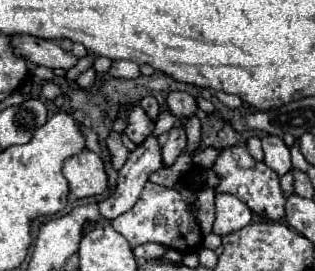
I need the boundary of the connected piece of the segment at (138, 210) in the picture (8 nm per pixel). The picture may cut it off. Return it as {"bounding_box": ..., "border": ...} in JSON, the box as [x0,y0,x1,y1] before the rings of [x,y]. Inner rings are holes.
{"bounding_box":[111,179,203,253],"border":[[[185,179],[185,187],[183,187],[183,183],[179,183],[173,189],[159,187],[159,185],[149,181],[143,195],[137,201],[137,205],[131,211],[117,217],[115,221],[111,221],[111,227],[117,233],[121,233],[131,243],[131,247],[137,247],[143,243],[163,243],[167,247],[181,251],[181,253],[195,253],[201,247],[203,235],[199,231],[195,217],[187,209],[187,205],[193,199],[195,199],[195,189],[193,189],[189,179]]]}

